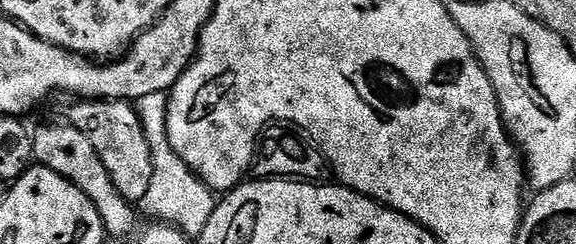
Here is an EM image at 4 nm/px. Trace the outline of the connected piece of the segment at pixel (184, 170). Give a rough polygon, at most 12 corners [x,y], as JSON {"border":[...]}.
{"border":[[169,92],[135,101],[153,163],[146,205],[209,203],[167,138]]}

